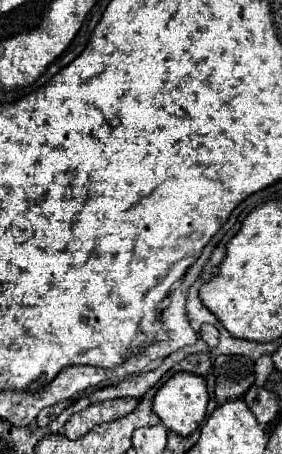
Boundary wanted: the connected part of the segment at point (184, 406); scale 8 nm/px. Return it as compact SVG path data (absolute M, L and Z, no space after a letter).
M177 372L173 374L155 394L153 398L153 410L161 418L161 422L175 434L179 436L189 436L195 432L207 412L209 404L209 392L207 392L207 382L203 376L195 376L191 372Z

